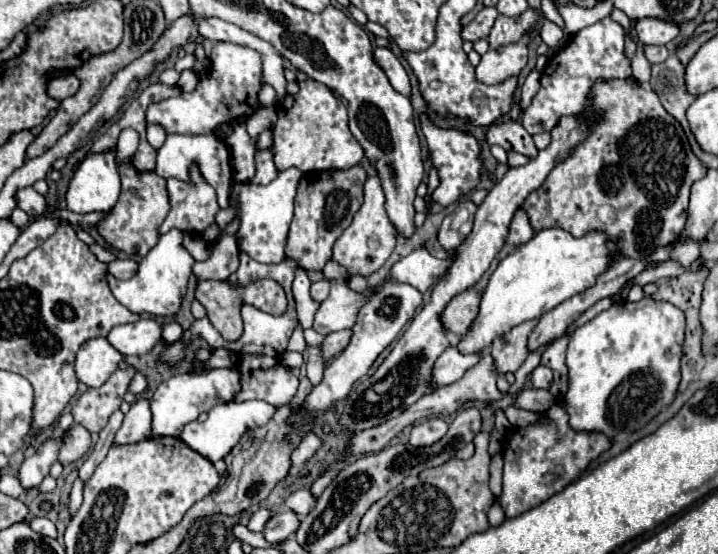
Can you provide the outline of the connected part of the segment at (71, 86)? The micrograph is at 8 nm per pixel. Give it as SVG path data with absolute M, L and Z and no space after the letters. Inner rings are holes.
M74 75L68 77L54 77L48 81L48 97L62 101L66 97L72 97L80 87L80 81Z

